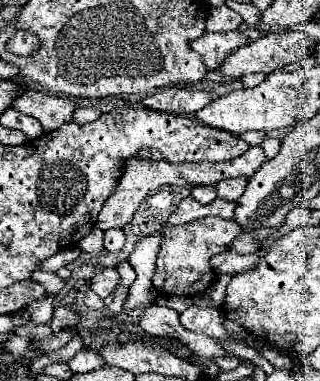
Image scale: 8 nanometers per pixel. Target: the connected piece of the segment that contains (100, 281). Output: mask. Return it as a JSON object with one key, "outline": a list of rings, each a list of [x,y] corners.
{"outline":[[[104,268],[104,270],[100,270],[100,272],[92,278],[90,288],[92,288],[100,298],[106,298],[106,296],[110,296],[110,294],[114,292],[114,288],[118,286],[118,282],[120,282],[118,272],[116,272],[114,268]]]}

